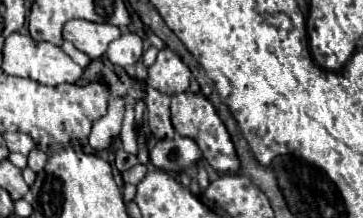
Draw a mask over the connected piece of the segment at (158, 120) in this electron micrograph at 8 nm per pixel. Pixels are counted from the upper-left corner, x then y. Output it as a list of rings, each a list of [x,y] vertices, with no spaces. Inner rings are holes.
[[[147,87],[147,97],[145,97],[147,121],[151,133],[157,139],[171,139],[175,135],[175,129],[169,119],[169,101],[171,101],[169,95],[163,95],[157,89]]]

